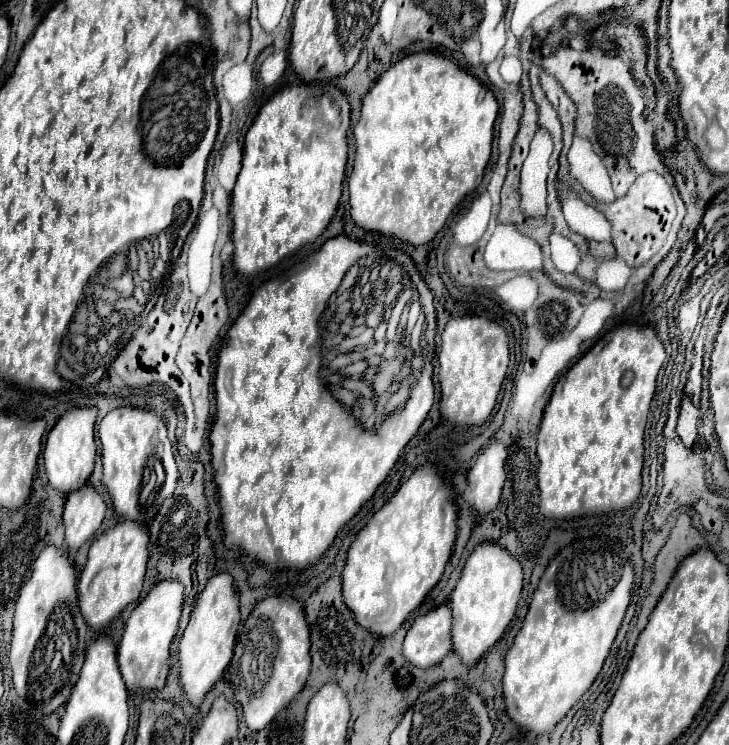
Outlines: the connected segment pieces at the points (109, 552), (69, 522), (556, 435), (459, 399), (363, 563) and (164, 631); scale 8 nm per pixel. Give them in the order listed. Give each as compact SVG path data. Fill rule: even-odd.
M129 520L117 522L91 544L89 560L77 580L77 592L81 614L95 632L105 630L125 610L125 606L139 598L149 560L147 544L149 534L145 532L145 528Z
M89 484L71 492L65 500L63 526L67 550L79 550L101 526L105 518L105 502Z
M619 326L611 332L607 332L589 352L585 352L569 370L559 378L555 384L553 396L545 408L543 420L541 420L541 430L537 436L537 456L539 456L539 470L537 470L537 484L539 484L539 512L547 518L579 518L579 516L593 516L593 514L607 514L607 512L623 512L631 508L639 494L641 494L641 470L643 470L643 434L645 434L645 424L649 416L649 406L655 394L655 378L659 374L659 368L665 360L665 348L661 340L657 338L655 330L651 326L639 328L639 326ZM631 372L633 380L629 386L623 386L623 376Z
M459 316L451 318L441 334L441 352L439 352L439 384L441 384L441 416L451 422L453 426L481 426L485 420L491 416L495 404L497 404L497 394L501 390L503 378L507 374L509 366L509 344L507 344L507 332L503 326L497 322L479 318L479 316Z
M421 466L417 468L409 478L407 482L401 484L401 488L391 496L391 500L379 510L373 514L373 518L367 522L367 526L357 534L357 538L353 540L349 552L347 552L347 562L345 562L345 570L343 570L343 600L345 604L349 606L349 610L353 612L357 624L377 636L391 636L405 620L407 616L425 600L425 596L433 590L433 586L439 582L439 578L443 576L443 570L445 570L445 564L449 562L449 556L451 556L451 550L453 550L453 542L455 542L455 534L457 534L457 506L453 504L453 492L451 488L437 476L437 472L431 468L431 466Z
M163 580L131 612L117 650L119 668L129 690L161 690L165 686L171 660L171 642L177 634L181 604L183 584L177 580Z

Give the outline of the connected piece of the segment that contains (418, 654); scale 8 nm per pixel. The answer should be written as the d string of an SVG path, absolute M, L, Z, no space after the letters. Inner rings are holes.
M443 604L415 618L403 642L403 656L417 668L429 668L439 664L451 648L451 608Z

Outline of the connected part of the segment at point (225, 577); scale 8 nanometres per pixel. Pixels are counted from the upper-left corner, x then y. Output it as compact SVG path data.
M217 574L209 580L205 590L195 602L191 620L183 632L177 650L177 678L183 686L185 696L193 706L199 706L215 682L223 676L225 668L233 658L233 646L237 638L239 610L237 610L237 592L233 588L231 574Z

